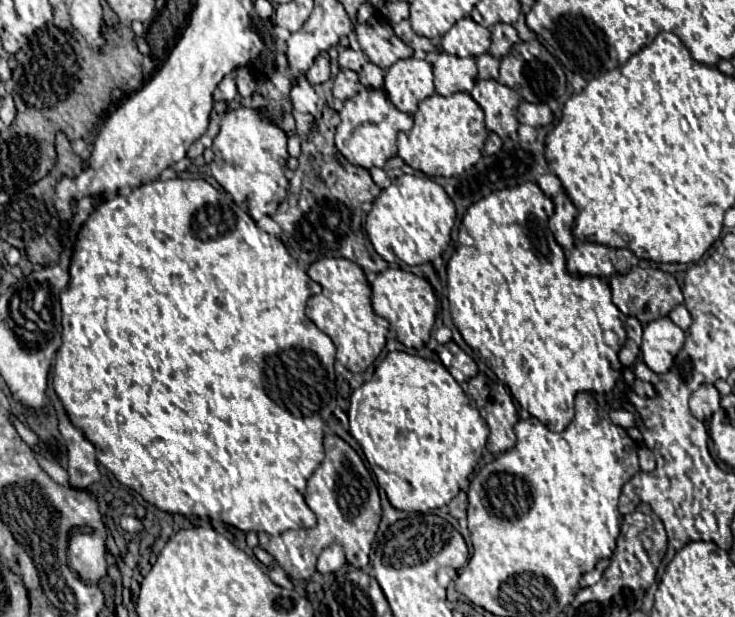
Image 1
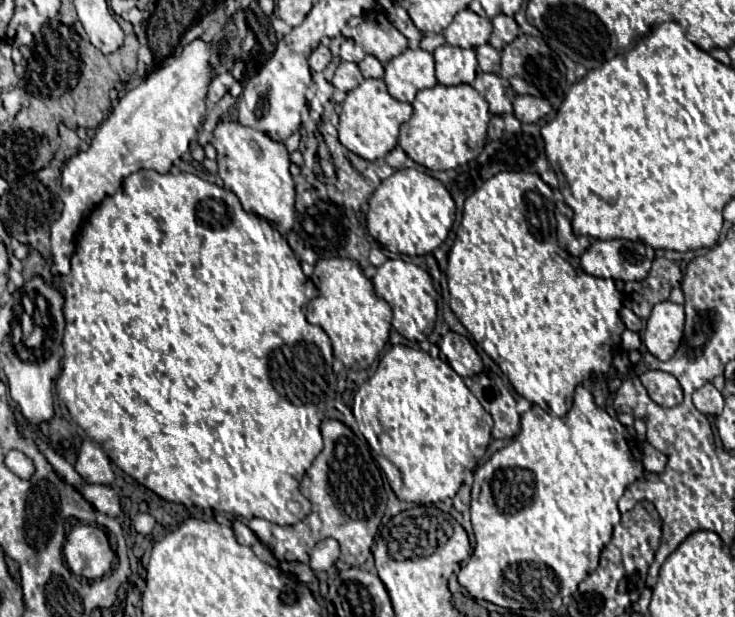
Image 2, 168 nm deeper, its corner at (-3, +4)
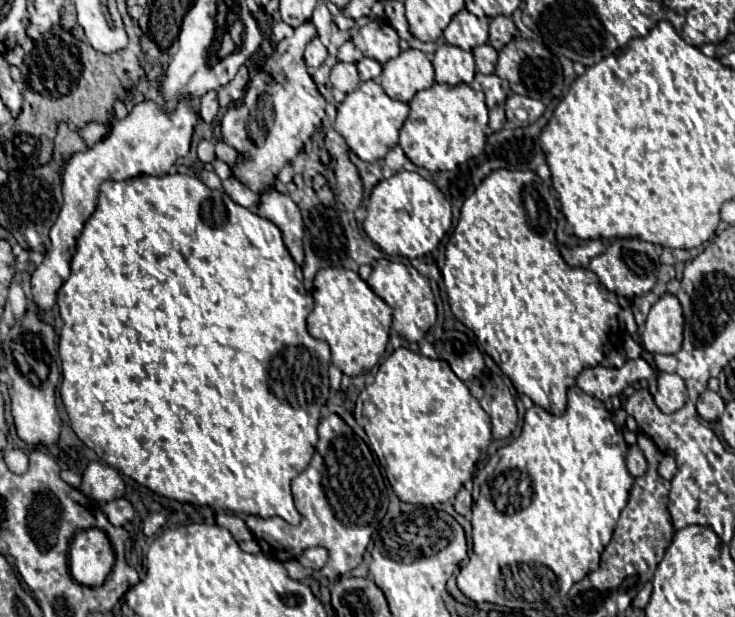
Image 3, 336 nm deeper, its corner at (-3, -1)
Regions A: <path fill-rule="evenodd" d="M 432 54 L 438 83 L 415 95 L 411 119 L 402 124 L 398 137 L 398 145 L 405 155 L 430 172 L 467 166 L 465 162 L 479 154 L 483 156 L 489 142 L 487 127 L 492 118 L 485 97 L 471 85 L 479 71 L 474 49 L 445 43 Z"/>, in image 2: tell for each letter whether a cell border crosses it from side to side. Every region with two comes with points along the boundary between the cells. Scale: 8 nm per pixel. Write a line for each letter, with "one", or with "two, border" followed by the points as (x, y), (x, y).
A: two, border (438, 83), (444, 85), (468, 83), (470, 85)

